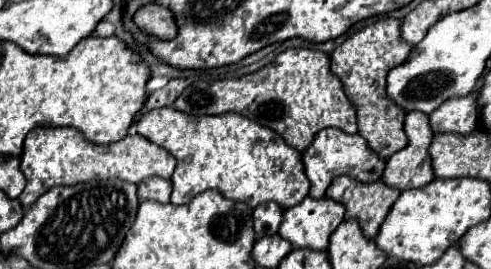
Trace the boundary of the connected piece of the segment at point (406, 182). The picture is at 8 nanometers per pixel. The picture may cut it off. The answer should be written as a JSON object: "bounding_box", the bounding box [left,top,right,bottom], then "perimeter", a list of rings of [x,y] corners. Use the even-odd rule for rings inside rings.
{"bounding_box":[382,113,434,191],"perimeter":[[[406,113],[404,133],[408,137],[408,145],[386,159],[386,169],[382,173],[382,181],[398,191],[416,189],[434,179],[432,165],[428,161],[428,145],[432,141],[428,117],[424,113]]]}

